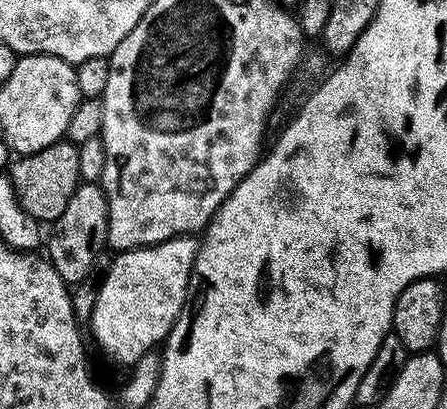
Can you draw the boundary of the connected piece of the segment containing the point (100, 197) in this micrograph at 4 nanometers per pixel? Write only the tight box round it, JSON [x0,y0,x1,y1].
[47,183,107,287]

